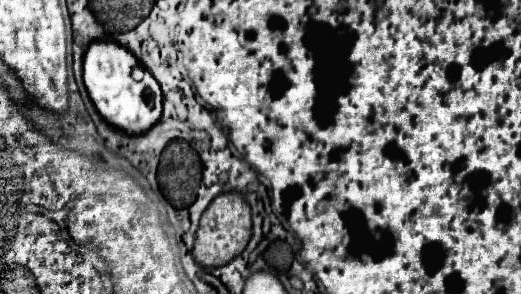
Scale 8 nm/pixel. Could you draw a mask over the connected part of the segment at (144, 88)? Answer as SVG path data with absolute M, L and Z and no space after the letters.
M93 40L83 58L83 80L99 114L115 128L129 134L149 130L161 116L161 88L149 70L145 70L145 84L131 78L131 68L137 62L127 46L111 40Z

